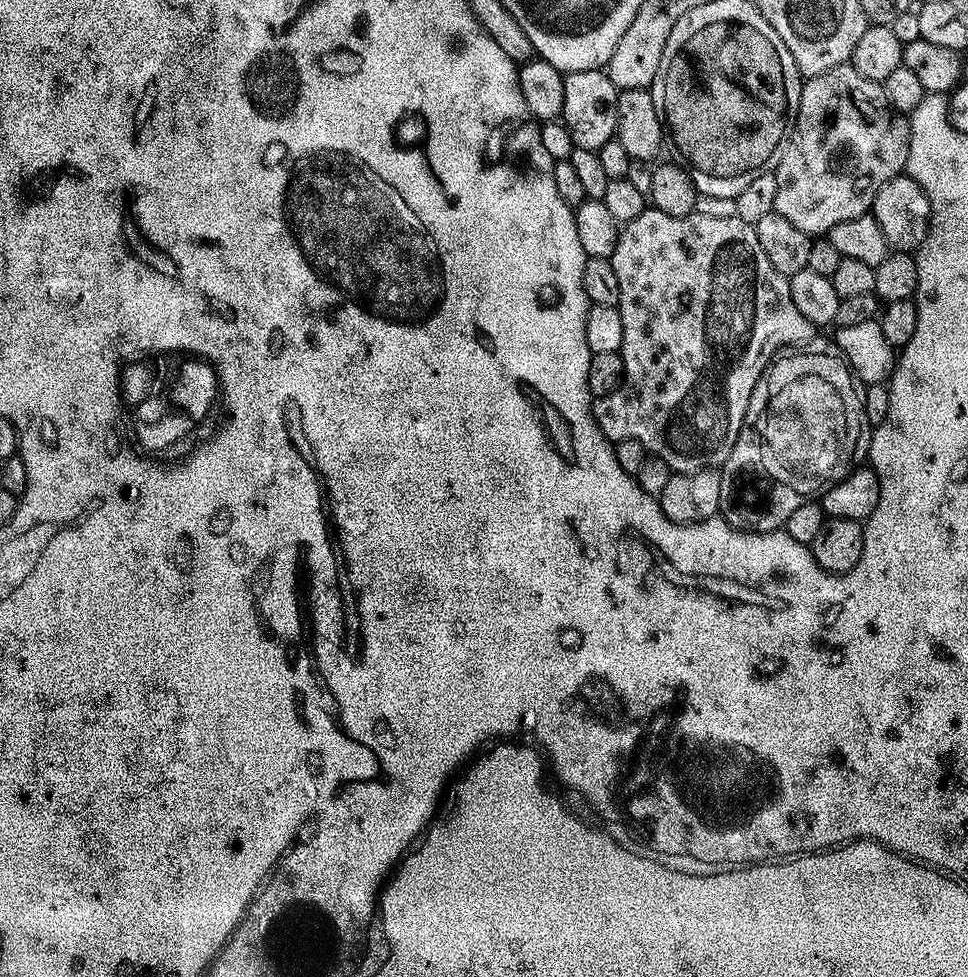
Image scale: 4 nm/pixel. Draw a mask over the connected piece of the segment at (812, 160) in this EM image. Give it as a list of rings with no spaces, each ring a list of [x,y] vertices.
[[[851,63],[839,64],[838,67],[826,70],[822,74],[807,77],[803,81],[798,103],[794,108],[794,127],[774,164],[774,171],[778,178],[778,194],[774,197],[776,212],[782,214],[782,218],[794,222],[794,226],[798,226],[798,230],[808,233],[813,238],[823,237],[834,226],[838,226],[838,222],[850,222],[850,218],[869,215],[878,190],[882,190],[882,186],[886,186],[886,182],[890,182],[895,176],[901,175],[907,169],[908,147],[910,146],[908,122],[909,117],[905,113],[896,112],[894,106],[890,106],[884,93],[883,83],[870,78],[862,78],[862,74],[858,74],[858,70],[854,70]]]

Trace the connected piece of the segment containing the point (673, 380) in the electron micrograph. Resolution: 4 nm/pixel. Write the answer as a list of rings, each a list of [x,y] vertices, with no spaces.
[[[653,206],[645,207],[644,212],[638,214],[638,218],[620,228],[620,237],[616,240],[610,259],[614,266],[614,275],[618,278],[618,307],[622,318],[622,346],[619,353],[624,363],[624,381],[616,391],[595,401],[596,425],[609,442],[638,442],[644,447],[645,453],[657,456],[674,474],[697,472],[703,468],[719,469],[726,462],[726,458],[730,458],[734,442],[738,442],[738,434],[742,430],[742,422],[750,406],[750,394],[760,375],[768,369],[777,354],[811,345],[818,332],[817,325],[802,318],[798,306],[794,306],[794,298],[790,298],[788,277],[778,274],[778,270],[770,266],[770,258],[766,258],[766,253],[758,242],[756,225],[742,222],[742,218],[737,216],[712,218],[694,211],[686,217],[670,217]]]

